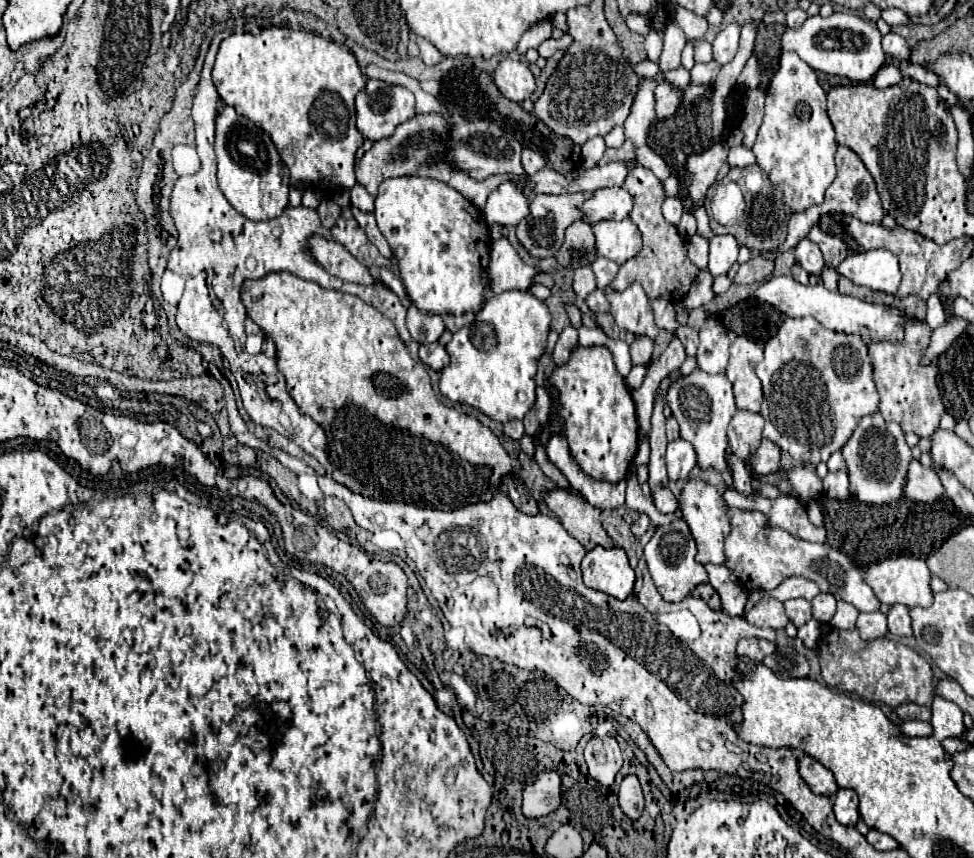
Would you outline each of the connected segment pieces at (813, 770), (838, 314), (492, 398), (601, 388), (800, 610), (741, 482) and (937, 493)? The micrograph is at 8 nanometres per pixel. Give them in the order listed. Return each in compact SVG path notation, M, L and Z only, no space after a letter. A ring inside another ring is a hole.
M805 756L799 762L799 774L815 794L833 796L839 790L839 786L835 784L833 772L829 768L825 768L821 762L817 762L815 758L811 758L811 756Z
M777 276L765 282L759 290L753 294L761 302L769 302L777 310L781 310L787 316L801 318L801 316L815 316L825 328L835 330L835 332L847 332L847 334L861 334L865 344L877 342L877 340L903 340L903 312L897 308L883 308L877 304L869 304L865 300L841 294L841 292L831 292L823 284L817 286L803 286L795 282L789 276Z
M509 290L491 296L475 314L475 320L453 334L445 346L451 364L441 370L441 392L449 400L469 404L497 422L523 420L535 402L537 362L545 352L549 330L551 312L531 292Z
M577 346L569 362L553 370L549 386L561 394L559 416L565 420L571 456L579 468L595 480L623 480L629 464L637 454L639 426L633 398L625 386L625 378L615 368L609 348Z
M797 598L797 600L787 600L783 602L785 606L785 614L787 618L799 628L803 626L807 620L811 620L811 604L803 598Z
M727 452L727 464L729 464L731 474L733 474L735 490L743 492L743 494L751 494L751 476L749 476L745 464L739 458L731 458L729 460L729 452Z
M913 460L909 466L907 474L907 484L905 484L905 496L917 502L935 502L935 500L945 500L947 494L943 492L943 484L933 468L923 468L921 462Z

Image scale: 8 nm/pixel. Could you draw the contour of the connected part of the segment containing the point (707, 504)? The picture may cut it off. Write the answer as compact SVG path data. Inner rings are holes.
M687 480L685 488L681 490L679 496L681 502L681 512L683 512L683 520L689 524L689 530L697 542L697 556L695 560L699 564L725 564L725 552L723 552L723 540L727 536L727 532L731 532L731 524L729 524L729 516L727 516L727 504L723 500L723 496L709 486L703 480Z

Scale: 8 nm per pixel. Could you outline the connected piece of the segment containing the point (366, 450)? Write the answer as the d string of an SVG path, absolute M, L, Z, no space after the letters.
M273 272L267 274L261 280L247 280L241 290L243 304L247 308L249 318L275 342L277 346L277 366L279 372L285 376L287 382L287 392L299 406L299 410L307 416L311 416L327 434L327 454L333 464L333 480L347 486L351 492L361 494L365 498L375 498L375 500L385 500L385 502L407 502L417 508L433 508L433 510L445 510L451 512L455 508L463 508L463 504L477 504L479 500L491 500L493 492L499 490L501 478L505 474L515 474L521 464L515 456L507 454L499 438L483 426L477 418L471 418L463 412L457 412L455 408L447 408L441 400L437 400L437 394L431 388L431 380L425 368L421 368L407 352L407 346L395 332L395 326L391 320L387 320L379 310L375 310L371 304L365 304L361 298L343 294L337 290L327 290L319 286L317 282L303 280L299 276L293 276L289 272Z

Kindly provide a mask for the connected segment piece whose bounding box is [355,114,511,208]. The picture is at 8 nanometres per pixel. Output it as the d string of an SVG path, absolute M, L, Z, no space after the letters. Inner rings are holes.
M417 114L415 118L407 120L401 124L393 136L383 138L373 142L373 146L363 154L363 158L357 164L357 182L367 188L371 196L377 196L377 188L383 180L387 178L397 178L397 176L429 176L435 180L441 180L455 190L459 190L467 200L471 196L471 202L477 208L483 208L487 196L505 180L511 180L511 176L489 176L487 180L471 180L469 176L463 176L463 172L451 172L439 156L443 156L443 144L447 144L447 128L451 124L447 122L445 116L441 114Z

